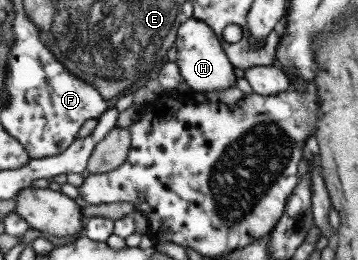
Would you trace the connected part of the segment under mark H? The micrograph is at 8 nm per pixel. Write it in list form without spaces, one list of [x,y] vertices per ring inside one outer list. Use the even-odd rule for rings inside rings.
[[[195,18],[182,19],[176,34],[177,55],[176,64],[185,83],[192,93],[211,95],[215,91],[223,91],[237,83],[235,67],[231,65],[219,37],[203,20]]]

